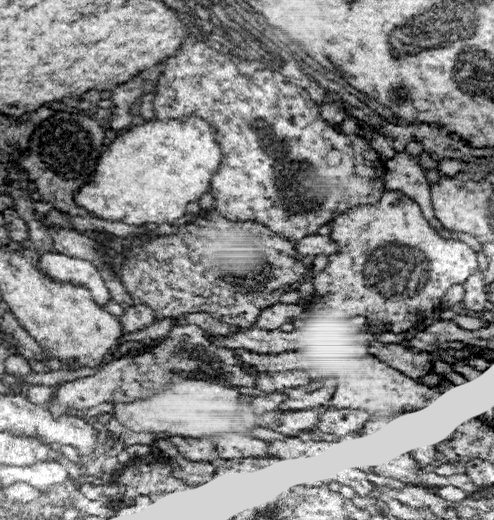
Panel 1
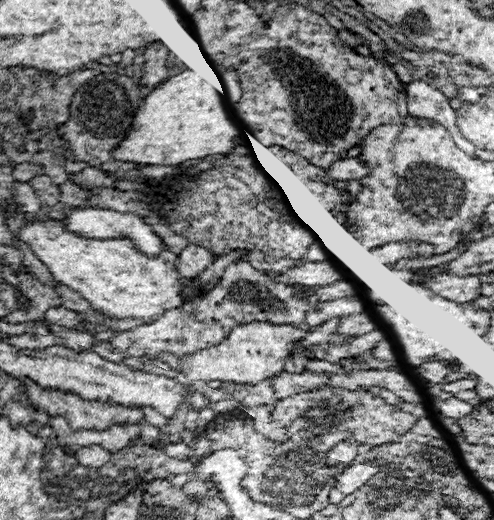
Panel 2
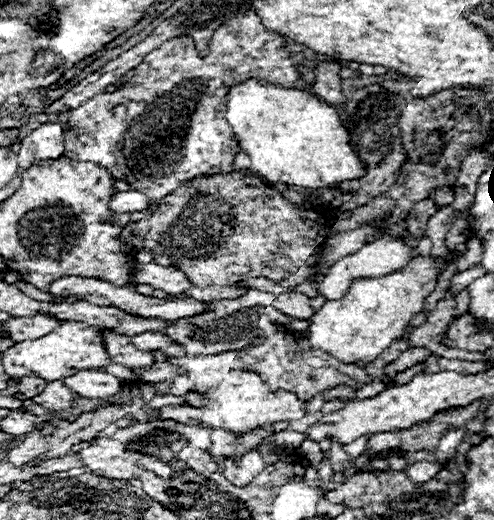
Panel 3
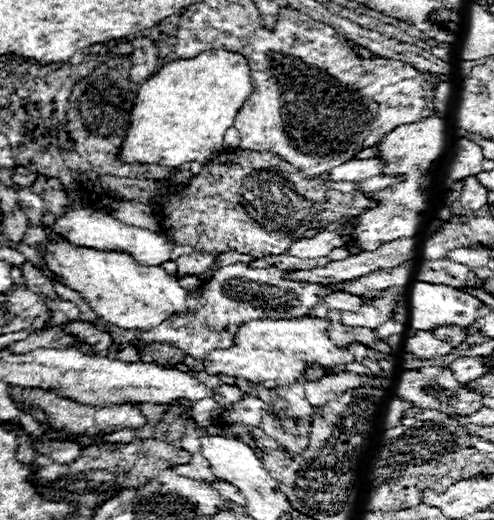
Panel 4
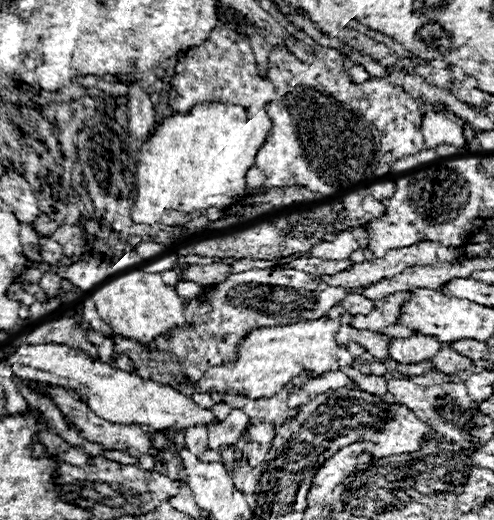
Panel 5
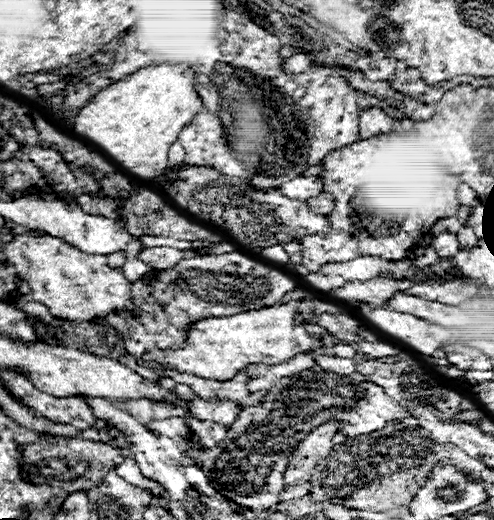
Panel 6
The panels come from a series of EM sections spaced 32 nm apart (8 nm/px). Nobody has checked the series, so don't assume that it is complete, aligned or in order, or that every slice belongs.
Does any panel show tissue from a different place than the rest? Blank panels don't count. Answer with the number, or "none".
none

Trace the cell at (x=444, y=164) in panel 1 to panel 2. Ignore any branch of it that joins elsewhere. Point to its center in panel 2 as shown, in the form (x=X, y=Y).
(x=467, y=95)

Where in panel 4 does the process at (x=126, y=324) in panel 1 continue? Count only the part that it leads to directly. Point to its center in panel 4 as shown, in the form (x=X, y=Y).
(x=187, y=264)

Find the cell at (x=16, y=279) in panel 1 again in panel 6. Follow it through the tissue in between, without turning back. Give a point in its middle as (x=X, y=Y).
(x=76, y=286)

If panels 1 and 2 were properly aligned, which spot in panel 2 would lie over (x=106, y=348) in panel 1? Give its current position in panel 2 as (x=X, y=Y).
(x=161, y=295)

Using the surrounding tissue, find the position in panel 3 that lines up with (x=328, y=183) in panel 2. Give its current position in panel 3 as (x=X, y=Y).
(x=153, y=213)

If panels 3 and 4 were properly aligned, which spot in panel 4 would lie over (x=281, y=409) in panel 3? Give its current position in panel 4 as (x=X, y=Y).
(x=223, y=363)

